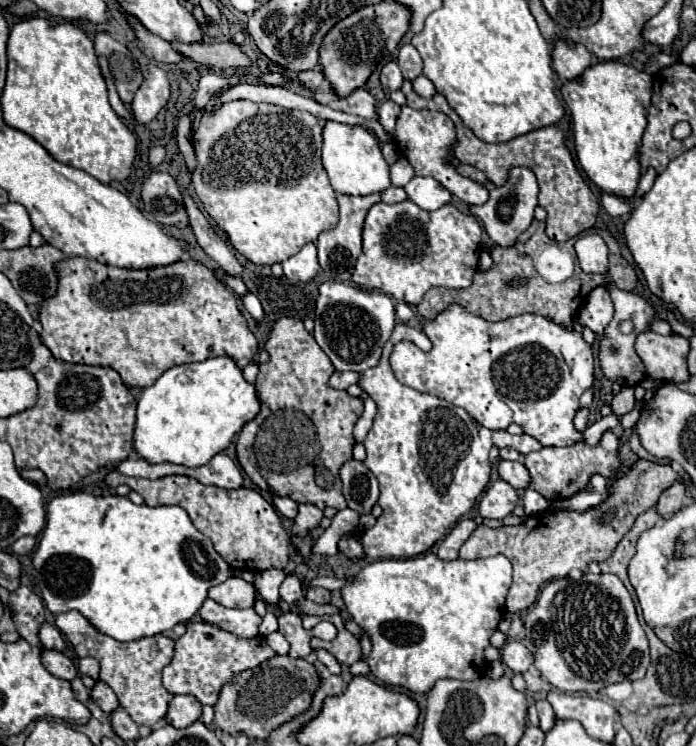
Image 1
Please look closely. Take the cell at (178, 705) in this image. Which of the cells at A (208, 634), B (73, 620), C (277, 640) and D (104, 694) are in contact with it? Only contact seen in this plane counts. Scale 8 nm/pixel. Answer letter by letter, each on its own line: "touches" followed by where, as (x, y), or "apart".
A: touches (191, 694)
B: touches (167, 708)
C: apart
D: apart

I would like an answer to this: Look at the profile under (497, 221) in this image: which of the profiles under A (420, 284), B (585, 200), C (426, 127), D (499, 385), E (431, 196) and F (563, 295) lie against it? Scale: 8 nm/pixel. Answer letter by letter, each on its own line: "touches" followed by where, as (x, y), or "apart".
A: touches (477, 218)
B: touches (534, 175)
C: touches (483, 203)
D: apart
E: apart
F: touches (516, 238)

